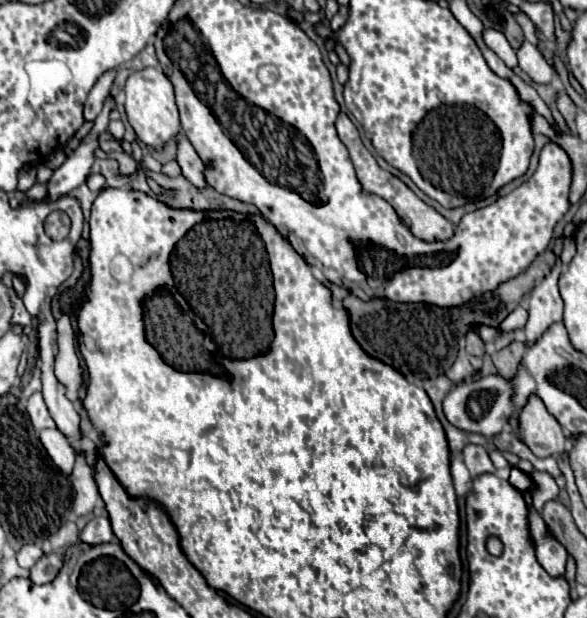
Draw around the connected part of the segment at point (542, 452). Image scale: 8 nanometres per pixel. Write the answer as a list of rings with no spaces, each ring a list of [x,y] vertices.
[[[535,394],[519,412],[521,438],[533,450],[535,456],[557,456],[565,452],[565,432],[561,424],[547,412],[543,400]]]

